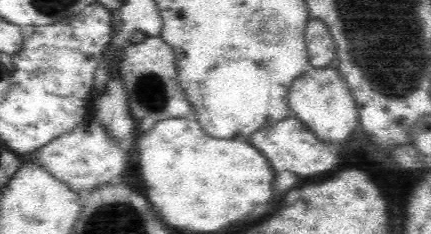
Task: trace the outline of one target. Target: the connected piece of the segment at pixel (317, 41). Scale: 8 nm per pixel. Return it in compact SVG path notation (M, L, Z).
M311 17L307 21L305 39L307 39L307 51L313 69L325 69L331 65L333 59L337 59L335 39L323 19Z

